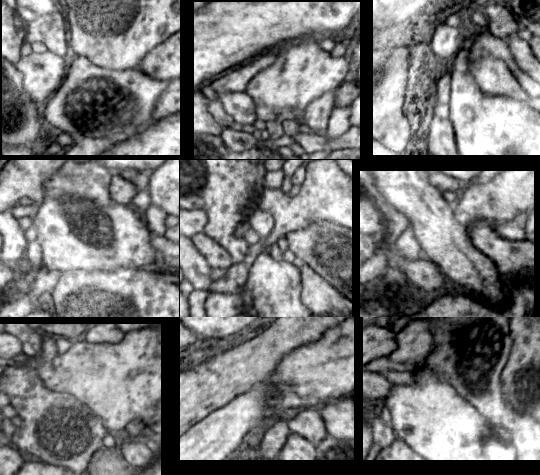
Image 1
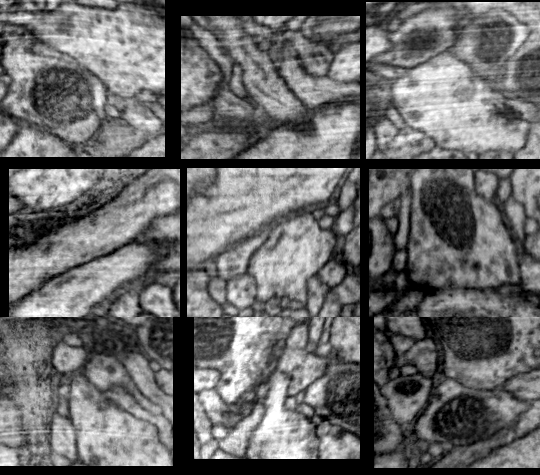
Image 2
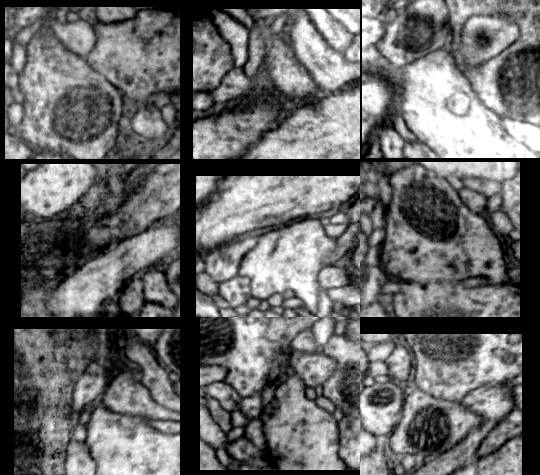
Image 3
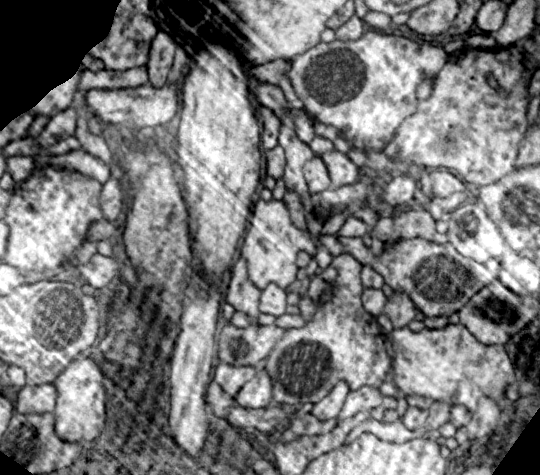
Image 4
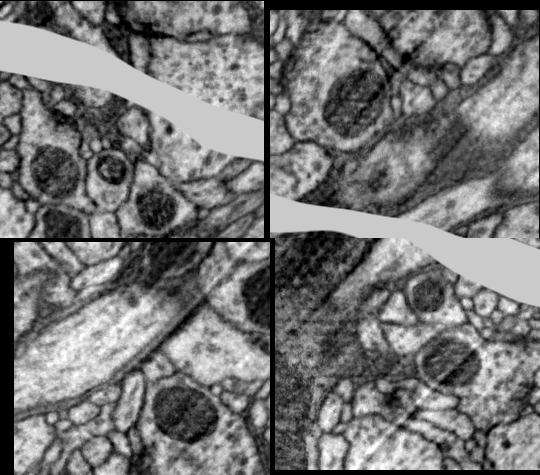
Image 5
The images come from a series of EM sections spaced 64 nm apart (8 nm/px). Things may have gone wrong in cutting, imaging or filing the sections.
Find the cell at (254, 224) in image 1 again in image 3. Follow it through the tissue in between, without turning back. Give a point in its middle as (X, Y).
(303, 440)

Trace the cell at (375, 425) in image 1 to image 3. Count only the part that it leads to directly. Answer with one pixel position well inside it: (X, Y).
(392, 143)

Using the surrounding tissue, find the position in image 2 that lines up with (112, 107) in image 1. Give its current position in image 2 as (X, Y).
(483, 420)

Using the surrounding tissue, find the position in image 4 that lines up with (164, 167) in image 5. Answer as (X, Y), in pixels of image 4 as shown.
(489, 176)

